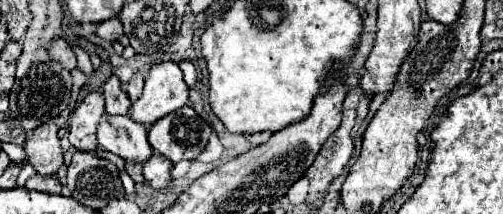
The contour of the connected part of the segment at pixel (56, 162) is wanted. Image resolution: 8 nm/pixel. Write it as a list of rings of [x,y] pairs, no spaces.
[[[45,122],[33,130],[25,142],[25,162],[31,164],[41,175],[52,175],[63,164],[57,132],[59,128],[53,122]]]

